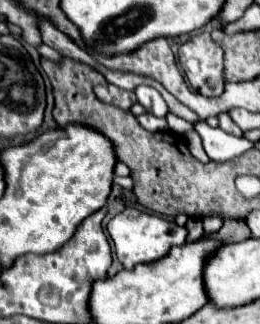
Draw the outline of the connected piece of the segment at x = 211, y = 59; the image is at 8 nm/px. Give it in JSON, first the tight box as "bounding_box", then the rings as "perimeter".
{"bounding_box":[179,32,223,96],"perimeter":[[[201,32],[179,48],[179,68],[189,86],[205,96],[223,92],[223,50],[211,40],[209,32]]]}

